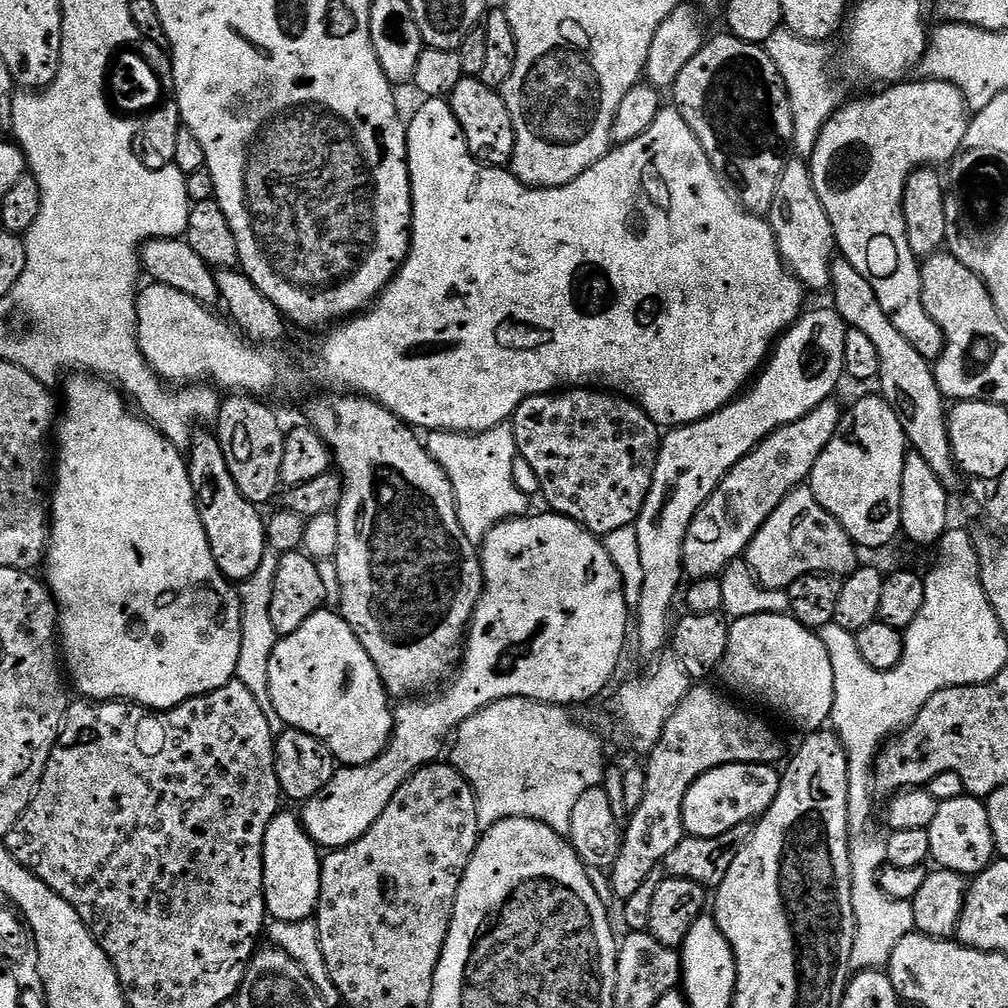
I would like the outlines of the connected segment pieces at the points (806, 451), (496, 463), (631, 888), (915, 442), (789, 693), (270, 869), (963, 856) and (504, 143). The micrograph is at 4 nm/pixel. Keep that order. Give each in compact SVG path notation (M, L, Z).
M839 399L822 402L798 422L774 430L753 452L746 454L722 478L710 498L698 510L684 543L684 575L689 581L719 577L733 560L747 553L758 530L778 510L780 503L811 477L814 462L826 450L840 425Z
M501 426L485 432L432 430L427 433L426 447L454 486L458 522L462 522L462 530L466 530L466 538L472 544L483 544L486 534L503 520L514 520L529 511L529 496L514 486L514 462L518 453L511 427Z
M704 682L697 683L689 688L686 698L678 702L674 714L670 714L670 722L666 722L666 730L662 730L662 738L647 753L648 764L646 763L646 794L639 808L631 813L622 835L624 845L620 847L618 858L610 869L610 892L616 895L620 902L628 900L630 894L638 891L638 886L650 878L650 874L655 868L661 867L666 854L678 846L685 838L684 818L682 808L686 802L686 790L715 768L721 768L727 764L771 764L779 765L779 760L785 759L784 744L772 733L772 728L760 716L755 716L752 712L747 712L744 708L739 708L731 695L723 696L716 688L707 688L709 685Z
M837 258L832 262L830 295L836 313L844 319L849 329L866 334L866 338L874 342L880 363L879 391L899 414L911 451L926 458L930 470L938 474L940 481L946 486L952 486L956 479L961 479L962 473L950 446L946 397L940 392L933 365L922 358L922 354L918 354L918 350L914 350L906 338L902 338L902 333L895 328L894 322L890 322L886 310L882 310L878 294L874 294L874 286L870 286L870 282L862 278L862 274L858 274L858 270L854 270L854 266L846 259Z
M763 612L741 620L733 619L726 654L718 672L724 675L733 693L745 692L769 704L778 715L804 728L805 733L823 729L831 721L834 666L830 666L830 654L819 635L799 624L791 614Z
M287 810L277 812L266 826L264 839L264 907L273 921L285 924L315 917L320 906L321 863L321 849L308 837L303 819Z
M967 794L940 801L938 814L928 827L930 857L942 868L948 868L965 878L975 878L997 859L995 836L991 830L988 805L983 799Z
M465 78L454 86L450 97L454 118L462 126L462 134L473 158L482 166L504 168L511 165L516 135L503 95L497 89L486 86L479 78Z

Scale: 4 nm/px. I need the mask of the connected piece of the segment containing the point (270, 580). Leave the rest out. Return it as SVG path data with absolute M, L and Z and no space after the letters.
M270 546L265 547L262 554L262 565L258 566L258 570L250 578L241 581L237 589L240 596L240 613L242 614L242 648L239 651L236 678L243 682L243 685L258 700L274 738L281 736L287 728L287 724L282 721L278 711L274 710L273 700L269 692L270 654L273 653L279 640L270 617L270 601L273 597L278 562L282 556L283 553L279 550Z

